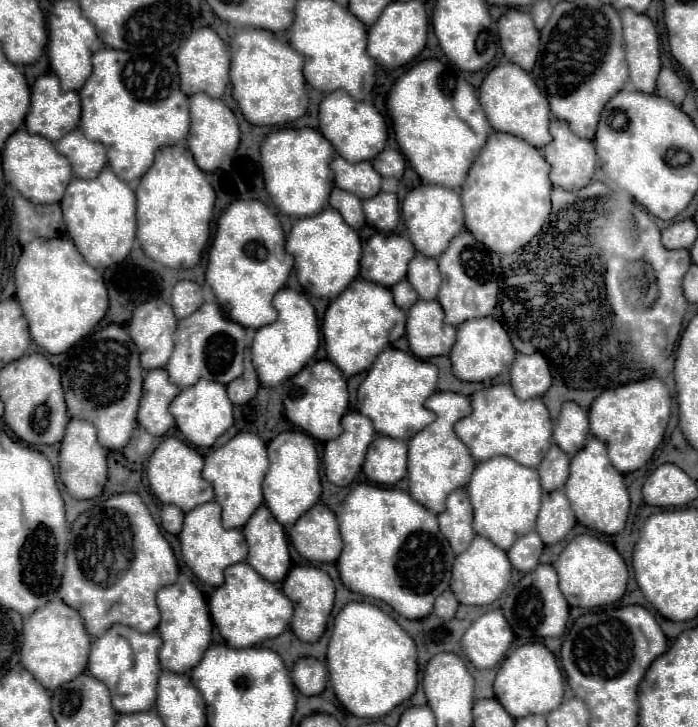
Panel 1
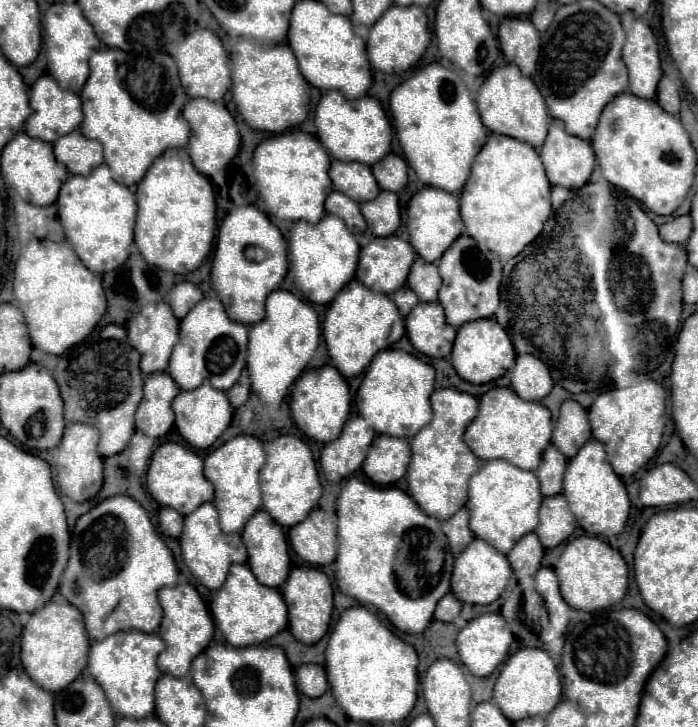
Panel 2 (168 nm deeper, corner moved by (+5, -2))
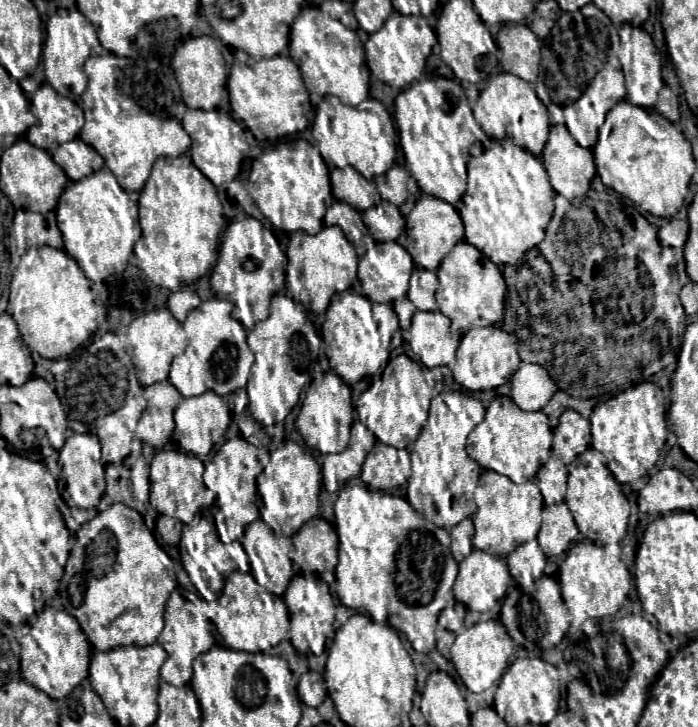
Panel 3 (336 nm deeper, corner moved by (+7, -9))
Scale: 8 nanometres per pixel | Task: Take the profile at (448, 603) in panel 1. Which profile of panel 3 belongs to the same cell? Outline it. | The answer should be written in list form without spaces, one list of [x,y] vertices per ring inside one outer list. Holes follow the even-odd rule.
[[[454,603],[452,607],[446,607],[444,613],[440,613],[438,627],[446,629],[446,631],[452,631],[452,633],[458,633],[462,629],[464,615],[466,615],[466,607],[460,605],[460,603]]]

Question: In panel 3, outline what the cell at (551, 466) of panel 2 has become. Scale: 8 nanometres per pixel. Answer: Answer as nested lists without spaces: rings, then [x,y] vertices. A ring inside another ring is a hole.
[[[550,459],[538,471],[538,487],[546,505],[554,505],[564,501],[568,471],[558,459]]]

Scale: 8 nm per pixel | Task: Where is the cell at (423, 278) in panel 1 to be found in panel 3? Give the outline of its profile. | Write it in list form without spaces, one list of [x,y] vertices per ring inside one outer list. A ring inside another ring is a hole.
[[[414,269],[406,297],[416,305],[418,311],[438,311],[438,305],[434,299],[436,291],[438,291],[436,271]]]

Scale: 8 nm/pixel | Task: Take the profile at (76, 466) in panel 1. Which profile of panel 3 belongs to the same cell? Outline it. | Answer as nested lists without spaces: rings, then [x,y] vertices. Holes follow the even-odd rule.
[[[70,433],[60,449],[60,495],[72,509],[92,509],[104,495],[104,467],[100,461],[100,441],[90,433]]]

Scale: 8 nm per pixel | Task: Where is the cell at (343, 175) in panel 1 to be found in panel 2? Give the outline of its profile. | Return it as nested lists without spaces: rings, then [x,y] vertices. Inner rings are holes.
[[[332,160],[330,178],[332,178],[334,190],[354,198],[360,204],[374,200],[380,194],[380,188],[372,176],[370,166],[366,166],[362,162]]]

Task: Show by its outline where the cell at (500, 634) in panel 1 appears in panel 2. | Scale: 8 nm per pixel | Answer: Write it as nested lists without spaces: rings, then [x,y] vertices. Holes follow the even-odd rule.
[[[480,614],[458,634],[460,660],[474,676],[490,676],[506,658],[514,636],[500,614]]]

